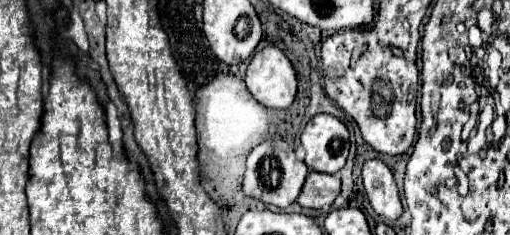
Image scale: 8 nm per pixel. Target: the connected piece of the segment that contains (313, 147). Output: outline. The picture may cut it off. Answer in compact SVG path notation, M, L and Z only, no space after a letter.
M316 115L302 131L302 147L306 151L304 163L308 169L336 173L348 157L348 129L334 115Z

